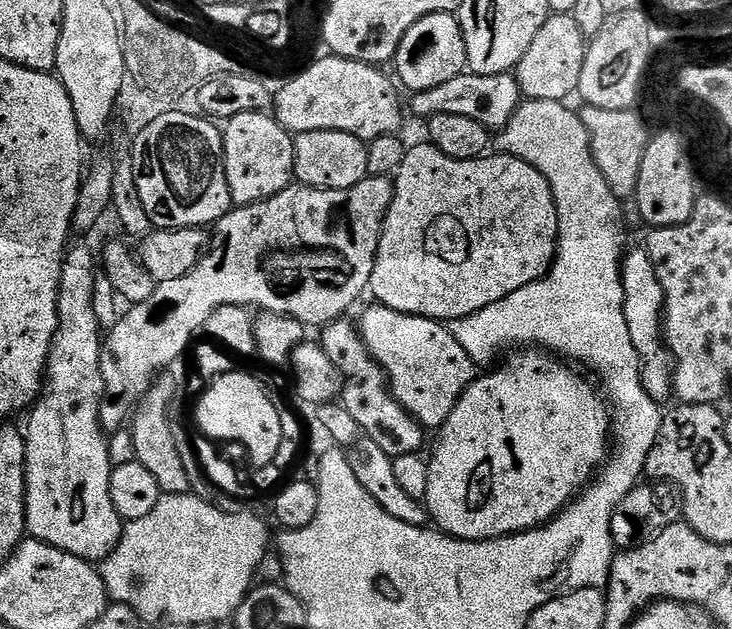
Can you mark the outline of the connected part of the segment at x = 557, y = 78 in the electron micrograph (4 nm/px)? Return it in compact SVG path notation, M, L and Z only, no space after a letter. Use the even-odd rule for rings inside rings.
M569 14L566 16L549 15L548 21L538 30L534 42L530 42L530 50L522 58L522 62L514 70L520 83L520 91L525 97L534 100L567 101L568 95L575 93L580 87L586 38L578 26L578 22Z

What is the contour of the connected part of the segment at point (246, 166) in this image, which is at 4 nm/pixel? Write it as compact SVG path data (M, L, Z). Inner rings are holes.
M242 110L227 121L224 133L224 173L232 191L232 203L258 204L293 183L294 140L275 115Z

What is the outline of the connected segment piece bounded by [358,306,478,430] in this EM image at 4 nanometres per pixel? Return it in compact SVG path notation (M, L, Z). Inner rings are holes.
M371 306L358 319L360 337L369 354L379 362L392 390L392 397L425 429L439 430L450 418L460 395L477 379L478 365L458 346L451 327L439 320Z

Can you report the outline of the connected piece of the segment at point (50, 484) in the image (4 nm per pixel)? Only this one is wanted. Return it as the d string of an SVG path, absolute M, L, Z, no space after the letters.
M73 243L65 251L58 294L58 330L52 339L46 379L42 395L37 399L28 418L24 437L26 446L26 529L33 541L74 554L89 562L103 562L118 546L122 521L110 498L110 478L114 459L108 453L106 433L100 427L100 408L105 402L102 382L102 329L98 314L94 314L94 278L98 271L98 256L84 244Z

